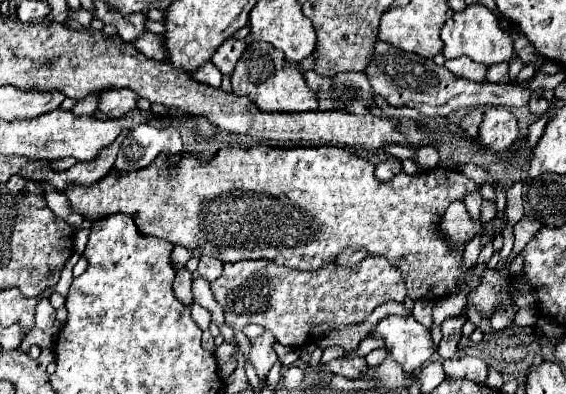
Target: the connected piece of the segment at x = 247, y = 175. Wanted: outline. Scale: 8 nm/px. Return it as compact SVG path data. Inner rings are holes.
M225 145L209 161L201 161L195 153L183 151L179 165L167 169L167 161L157 157L147 169L125 173L119 177L111 169L111 177L103 177L99 185L69 185L63 193L71 203L71 211L83 219L97 221L117 209L129 209L135 217L135 225L143 235L159 237L181 245L185 249L201 249L205 255L219 257L223 263L237 263L241 259L271 259L277 265L291 269L317 269L335 257L345 247L365 247L369 255L383 255L389 263L401 269L407 281L407 295L413 301L431 301L431 297L443 299L443 295L457 295L467 287L469 277L481 277L479 285L469 291L467 305L459 313L461 317L473 307L481 315L493 315L499 307L513 305L509 299L533 293L535 287L525 279L525 271L511 277L509 267L487 267L487 263L475 263L463 269L463 245L449 245L447 237L437 229L443 213L451 201L465 201L465 197L479 189L479 185L463 173L449 167L433 167L415 175L399 173L389 181L375 177L375 167L347 149L335 147L237 147Z

